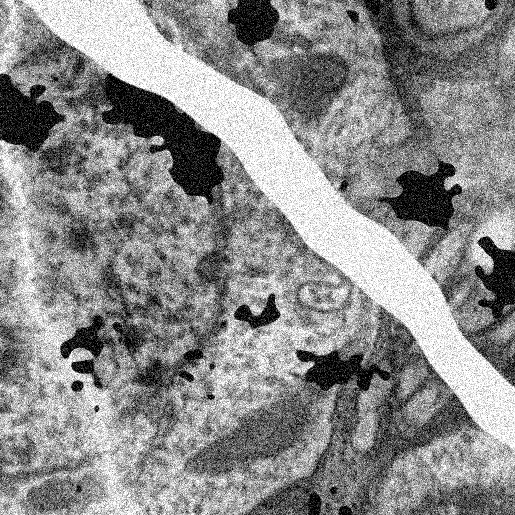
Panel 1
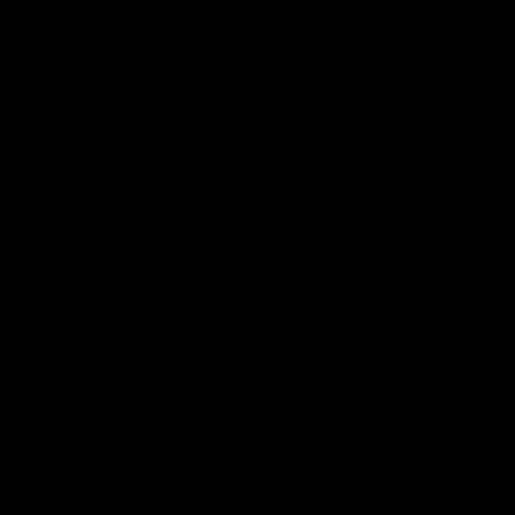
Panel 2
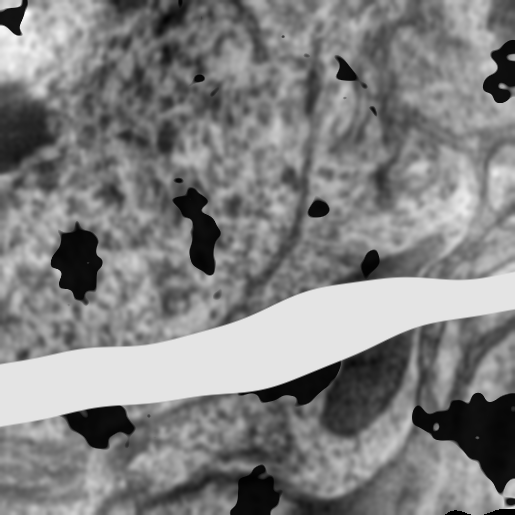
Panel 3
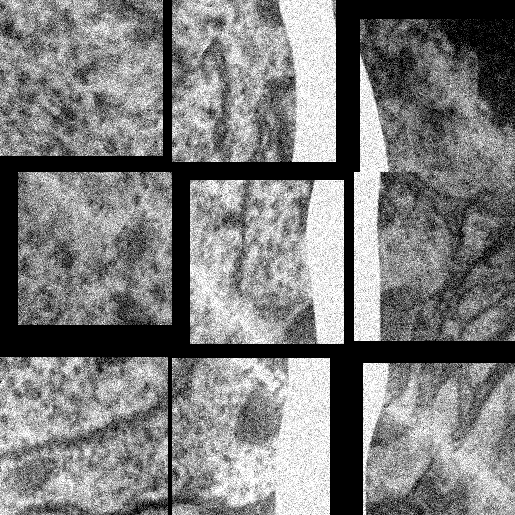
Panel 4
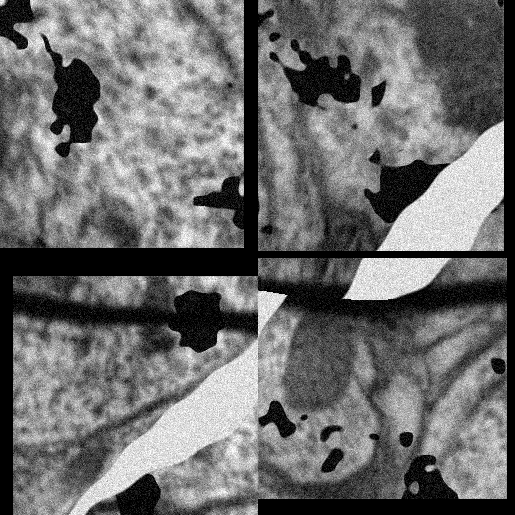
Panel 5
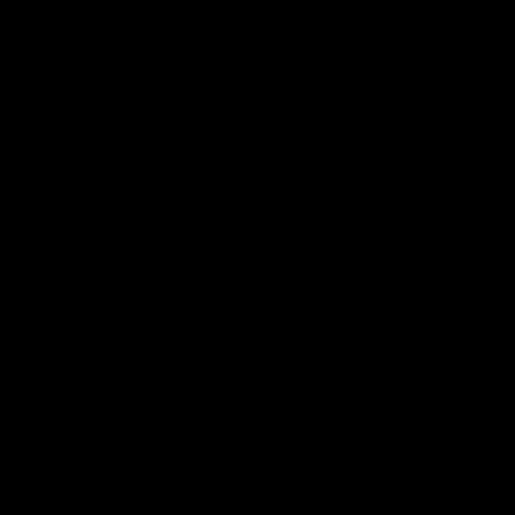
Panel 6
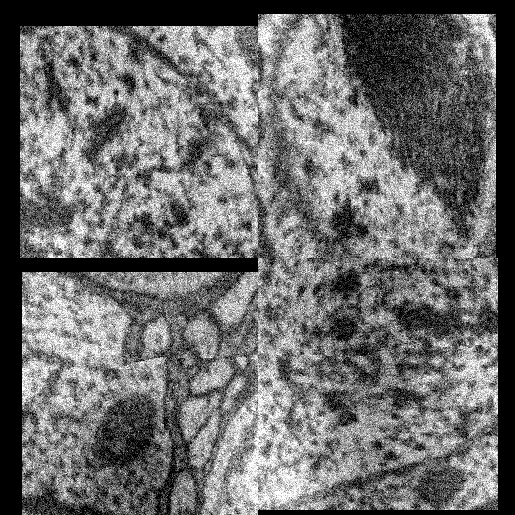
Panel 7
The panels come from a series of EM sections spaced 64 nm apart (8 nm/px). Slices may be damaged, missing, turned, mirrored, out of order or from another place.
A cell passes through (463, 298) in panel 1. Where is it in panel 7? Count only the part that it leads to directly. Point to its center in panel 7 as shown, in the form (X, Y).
(218, 375)

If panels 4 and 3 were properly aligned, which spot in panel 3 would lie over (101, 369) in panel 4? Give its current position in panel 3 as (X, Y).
(166, 306)

